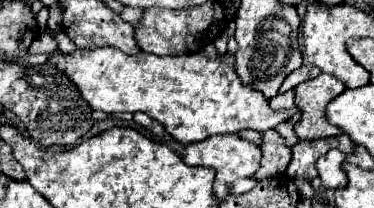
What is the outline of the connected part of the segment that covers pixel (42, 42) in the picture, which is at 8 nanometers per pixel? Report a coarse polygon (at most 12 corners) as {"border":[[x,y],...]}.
{"border":[[40,32],[32,42],[32,54],[58,48],[50,32]]}

